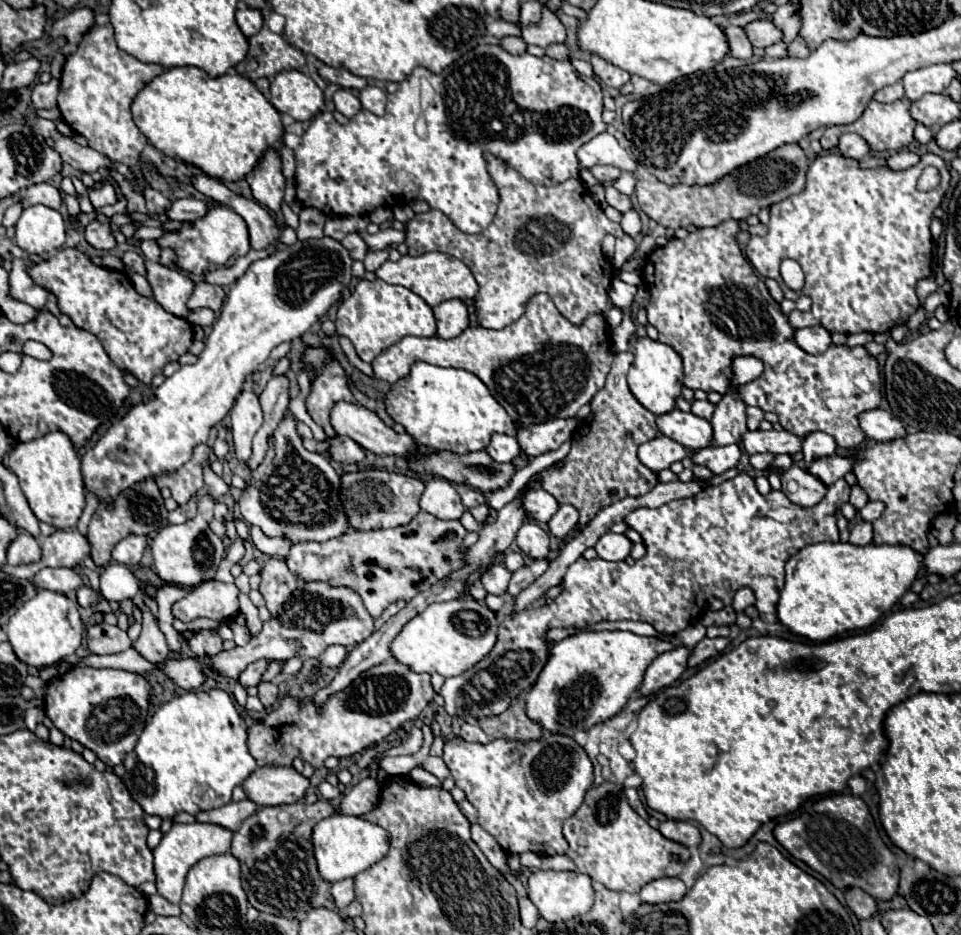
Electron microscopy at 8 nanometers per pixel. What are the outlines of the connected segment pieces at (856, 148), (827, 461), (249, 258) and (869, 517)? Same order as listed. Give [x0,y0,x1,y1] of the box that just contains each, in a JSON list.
[[839,134,871,160],[809,454,857,486],[205,246,273,286],[859,502,885,522]]

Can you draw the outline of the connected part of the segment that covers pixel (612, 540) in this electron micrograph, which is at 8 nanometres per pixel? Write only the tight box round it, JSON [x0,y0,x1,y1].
[595,532,633,562]

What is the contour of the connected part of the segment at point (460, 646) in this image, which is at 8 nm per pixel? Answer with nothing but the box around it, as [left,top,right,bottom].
[391,596,497,678]

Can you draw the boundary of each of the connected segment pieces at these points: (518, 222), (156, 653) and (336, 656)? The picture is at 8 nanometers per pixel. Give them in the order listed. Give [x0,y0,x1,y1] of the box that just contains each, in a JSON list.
[[407,154,623,328],[135,600,171,662],[317,644,347,668]]

